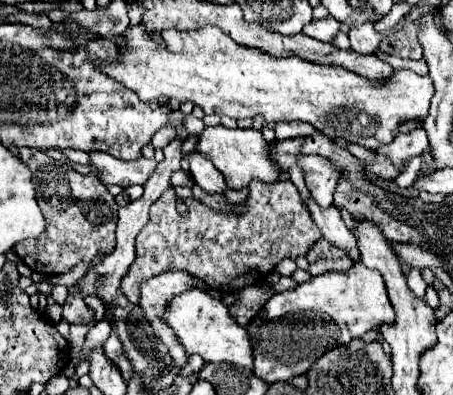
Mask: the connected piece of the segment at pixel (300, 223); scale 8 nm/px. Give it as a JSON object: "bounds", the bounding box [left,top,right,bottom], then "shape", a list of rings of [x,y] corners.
{"bounds":[121,179,321,304],"shape":[[[255,179],[251,185],[249,193],[249,209],[245,215],[225,215],[225,213],[215,213],[209,207],[189,199],[187,201],[187,213],[177,211],[177,201],[175,201],[175,191],[169,187],[153,205],[149,213],[147,225],[141,229],[137,235],[137,255],[135,261],[131,263],[127,275],[121,281],[121,289],[125,297],[133,304],[139,303],[139,283],[145,279],[151,279],[153,275],[159,275],[161,271],[169,269],[179,269],[179,271],[189,271],[197,279],[203,279],[203,283],[209,289],[223,291],[223,293],[235,293],[239,289],[251,287],[255,283],[261,283],[263,277],[269,277],[277,263],[283,261],[285,257],[297,259],[305,257],[307,251],[321,239],[321,231],[317,225],[311,221],[307,207],[303,205],[303,199],[297,191],[297,187],[291,181],[277,181],[277,183],[261,183]]]}

